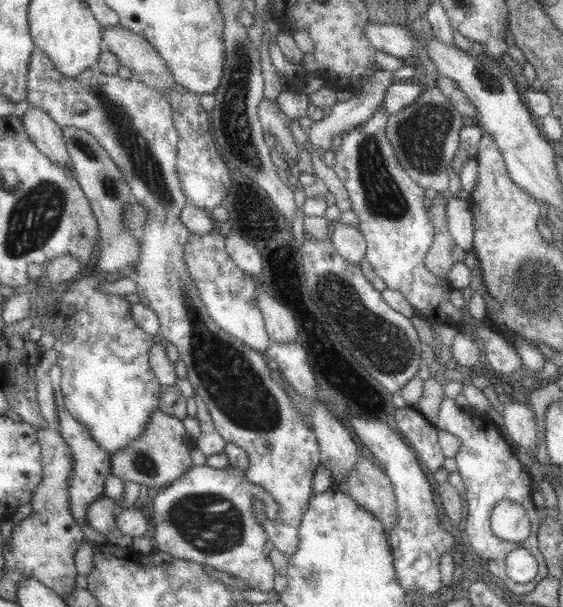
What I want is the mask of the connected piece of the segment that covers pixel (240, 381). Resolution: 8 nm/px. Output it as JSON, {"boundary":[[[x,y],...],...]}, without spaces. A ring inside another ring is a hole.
{"boundary":[[[39,47],[31,57],[27,82],[29,95],[26,103],[47,110],[64,129],[77,127],[93,134],[110,157],[118,163],[132,187],[134,199],[149,212],[149,222],[141,238],[143,245],[139,251],[140,257],[134,274],[141,302],[159,314],[163,342],[170,342],[177,347],[179,358],[187,364],[187,377],[195,386],[197,394],[206,401],[219,433],[225,441],[234,443],[247,453],[250,462],[245,473],[249,480],[263,485],[279,503],[281,516],[278,521],[270,521],[269,517],[265,516],[263,502],[259,499],[255,501],[255,516],[265,526],[274,547],[292,557],[301,545],[300,528],[305,513],[309,511],[311,497],[315,494],[314,477],[315,471],[322,463],[322,449],[314,428],[305,423],[302,414],[295,408],[295,403],[291,403],[291,395],[275,381],[269,357],[256,349],[251,349],[251,346],[221,328],[211,316],[205,300],[201,298],[198,283],[192,277],[189,264],[185,260],[185,245],[191,241],[194,233],[181,219],[189,200],[183,191],[182,178],[178,173],[180,134],[175,127],[171,102],[137,77],[127,79],[119,74],[112,76],[105,74],[98,66],[91,66],[81,73],[81,76],[67,78],[55,67],[49,54]]]}

